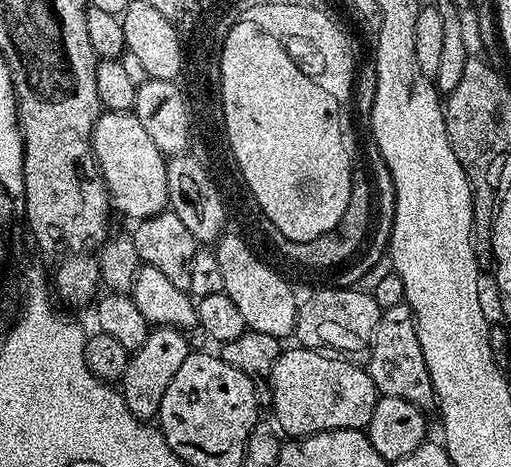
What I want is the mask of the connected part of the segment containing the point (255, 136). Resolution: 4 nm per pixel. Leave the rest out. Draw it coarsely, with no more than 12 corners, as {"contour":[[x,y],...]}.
{"contour":[[251,22],[229,30],[226,127],[294,242],[352,189],[336,104]]}

